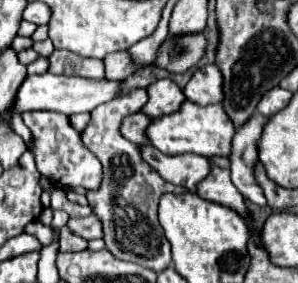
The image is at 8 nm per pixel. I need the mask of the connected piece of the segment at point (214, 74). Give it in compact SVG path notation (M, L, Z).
M206 65L192 75L190 83L184 87L184 93L188 99L192 99L192 103L200 105L222 103L224 99L222 81L224 77L220 75L220 69L216 65Z

